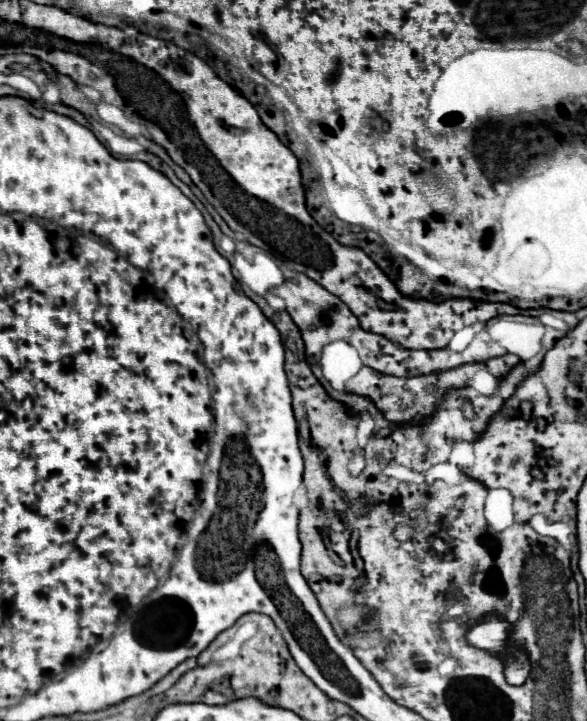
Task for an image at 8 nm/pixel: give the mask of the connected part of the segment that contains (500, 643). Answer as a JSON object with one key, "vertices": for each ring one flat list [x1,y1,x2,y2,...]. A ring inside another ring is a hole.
{"vertices":[[486,616,482,622,474,624,468,634,466,640,472,646,484,648,488,652,498,652,502,656,506,656,506,642,508,642,508,632,510,632,510,624,498,616]]}

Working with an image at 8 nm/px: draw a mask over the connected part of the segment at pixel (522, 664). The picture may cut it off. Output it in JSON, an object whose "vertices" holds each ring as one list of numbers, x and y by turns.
{"vertices":[[518,652,516,656,510,656,504,674,506,674,508,684,514,684,514,686,524,684,524,680,526,680,528,674,530,674,530,662,528,662,526,654]]}

